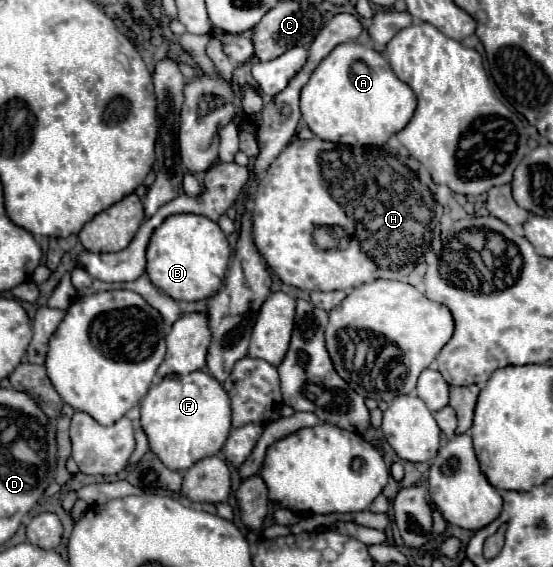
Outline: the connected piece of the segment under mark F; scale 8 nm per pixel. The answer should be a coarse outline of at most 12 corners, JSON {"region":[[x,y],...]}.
{"region":[[171,374],[139,404],[149,448],[177,472],[231,430],[223,386]]}

